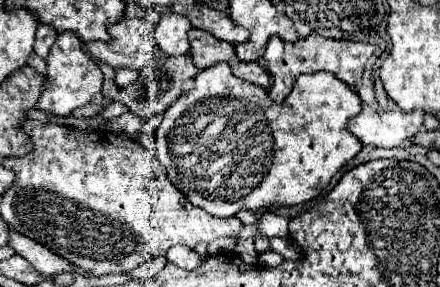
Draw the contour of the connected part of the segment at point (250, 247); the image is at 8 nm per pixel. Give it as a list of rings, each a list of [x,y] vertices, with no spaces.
[[[238,239],[236,249],[234,249],[242,259],[246,259],[248,263],[256,263],[258,261],[258,253],[254,249],[254,241],[252,239]]]

